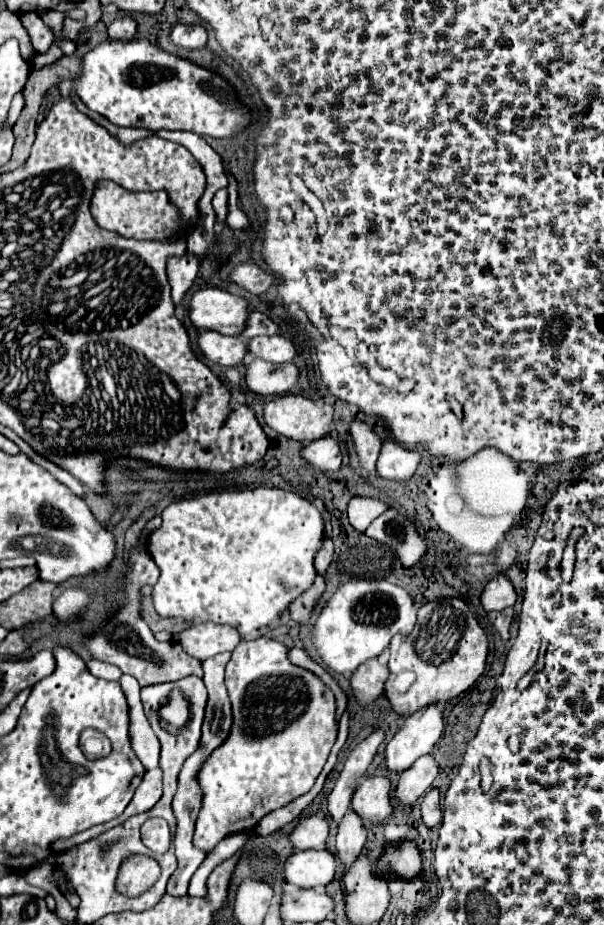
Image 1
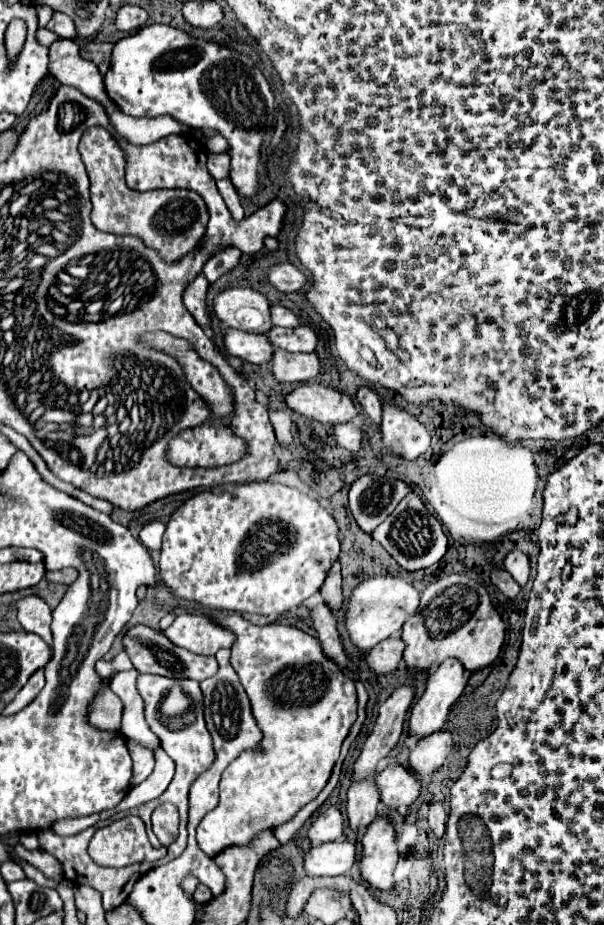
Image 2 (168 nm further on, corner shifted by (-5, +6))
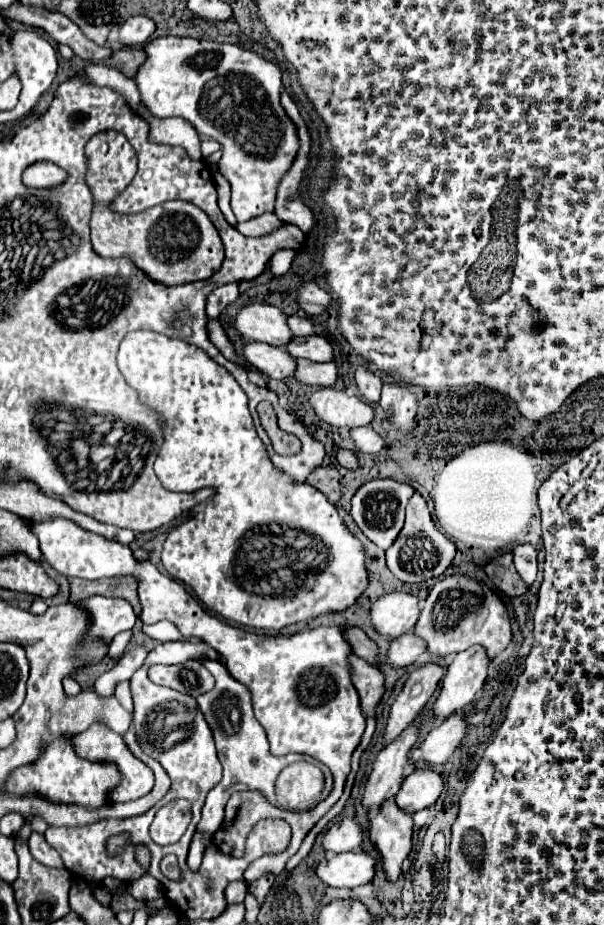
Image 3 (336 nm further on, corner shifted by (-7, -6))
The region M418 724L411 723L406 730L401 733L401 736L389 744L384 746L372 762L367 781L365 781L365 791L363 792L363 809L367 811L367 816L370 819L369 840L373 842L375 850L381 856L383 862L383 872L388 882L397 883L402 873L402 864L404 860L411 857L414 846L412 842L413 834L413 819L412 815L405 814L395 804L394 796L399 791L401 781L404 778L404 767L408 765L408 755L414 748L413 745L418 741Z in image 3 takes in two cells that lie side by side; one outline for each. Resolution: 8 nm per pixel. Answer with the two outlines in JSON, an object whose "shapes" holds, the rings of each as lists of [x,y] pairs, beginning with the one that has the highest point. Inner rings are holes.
{"shapes":[[[[417,722],[411,723],[393,744],[384,746],[372,762],[361,802],[369,819],[377,816],[384,802],[397,795],[404,767],[409,763],[408,755],[418,741],[418,730]]],[[[390,799],[370,821],[369,840],[381,856],[385,877],[388,882],[397,883],[402,873],[401,865],[414,850],[412,815],[402,812],[395,799]]]]}

